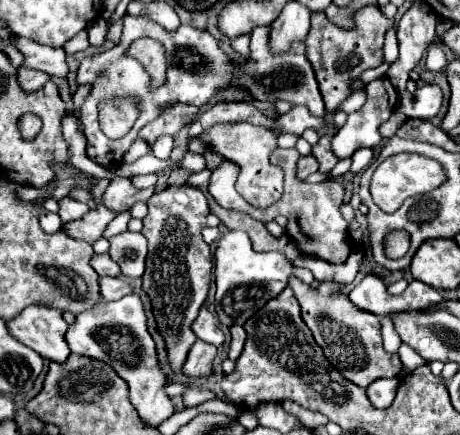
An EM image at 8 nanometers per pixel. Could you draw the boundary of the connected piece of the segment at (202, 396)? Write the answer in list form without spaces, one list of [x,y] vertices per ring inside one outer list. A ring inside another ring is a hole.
[[[188,388],[183,394],[183,402],[186,408],[199,405],[215,398],[216,395],[213,392],[198,388]]]

